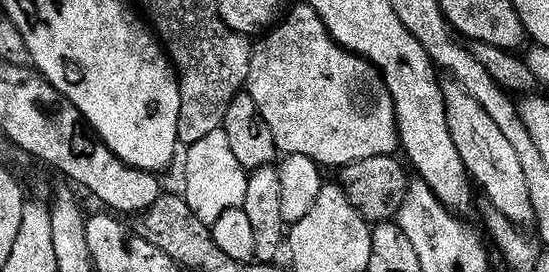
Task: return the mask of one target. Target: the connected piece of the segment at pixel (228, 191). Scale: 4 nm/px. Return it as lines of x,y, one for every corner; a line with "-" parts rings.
224,129
215,133
207,133
203,141
188,144
185,155
185,191
183,197
187,205
191,205
191,213
199,217
199,221
212,225
236,207
244,208
247,197
247,181
250,172
239,165
235,152
231,150
231,141
227,141

